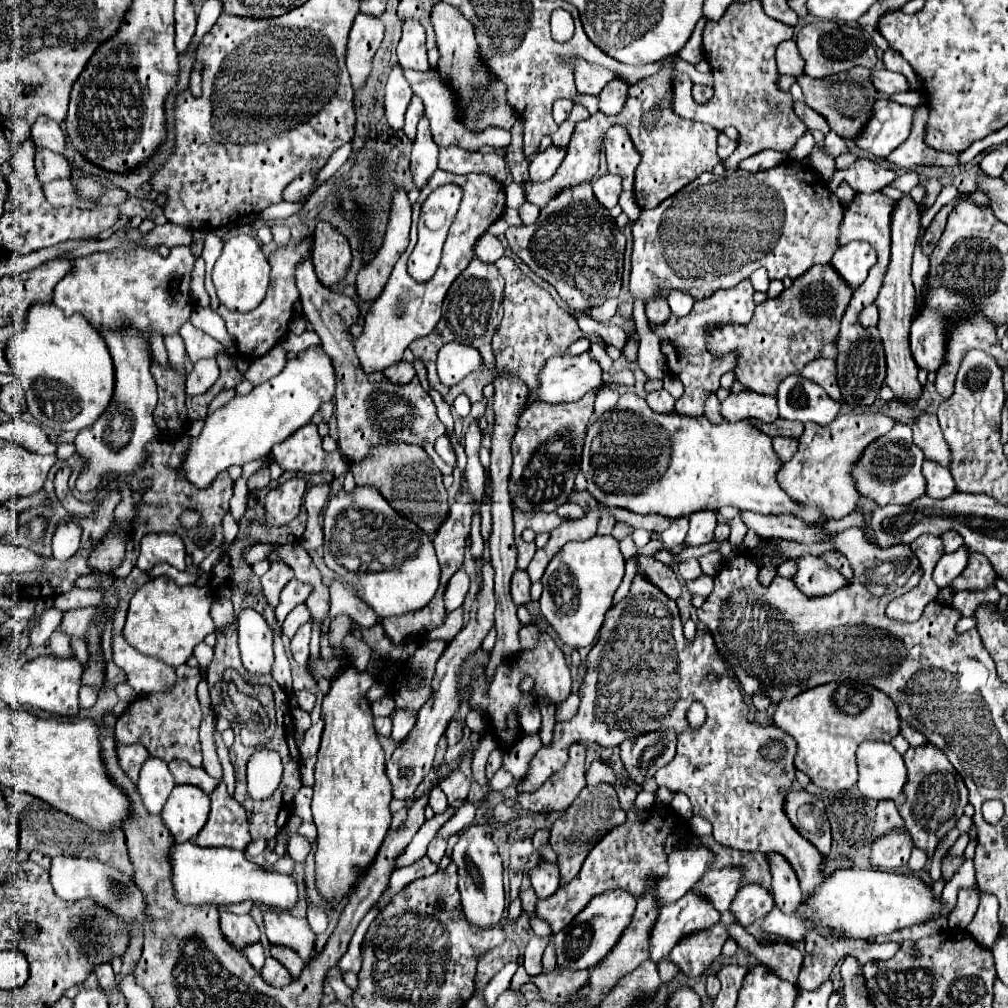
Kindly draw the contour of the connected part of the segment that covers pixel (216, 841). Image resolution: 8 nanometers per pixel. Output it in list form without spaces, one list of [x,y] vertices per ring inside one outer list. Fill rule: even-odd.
[[[225,782],[217,786],[211,794],[211,814],[209,822],[201,830],[201,834],[195,838],[197,846],[203,848],[235,848],[245,850],[251,842],[249,830],[247,830],[247,816],[239,802],[233,800],[233,796],[227,794]]]

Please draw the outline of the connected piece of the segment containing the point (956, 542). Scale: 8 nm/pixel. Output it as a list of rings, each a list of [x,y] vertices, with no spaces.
[[[953,530],[949,534],[943,534],[941,540],[943,540],[943,546],[945,546],[945,552],[955,552],[955,550],[959,550],[963,546],[961,536],[953,534]]]

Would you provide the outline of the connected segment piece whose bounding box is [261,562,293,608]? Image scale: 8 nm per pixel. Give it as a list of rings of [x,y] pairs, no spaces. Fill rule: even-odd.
[[[273,562],[269,572],[265,576],[261,576],[261,586],[263,586],[263,594],[269,602],[271,608],[277,608],[279,604],[279,594],[283,590],[283,586],[293,578],[293,570],[283,564],[283,562]]]

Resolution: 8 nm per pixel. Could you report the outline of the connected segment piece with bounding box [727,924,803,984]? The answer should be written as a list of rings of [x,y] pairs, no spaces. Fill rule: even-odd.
[[[735,924],[731,926],[731,930],[727,928],[727,932],[729,932],[729,938],[737,942],[739,948],[749,950],[749,954],[753,954],[757,958],[757,962],[767,966],[775,976],[779,976],[781,980],[787,980],[791,984],[797,982],[797,974],[801,970],[803,956],[793,944],[775,940],[773,944],[761,946],[751,934],[745,934],[745,930]]]

